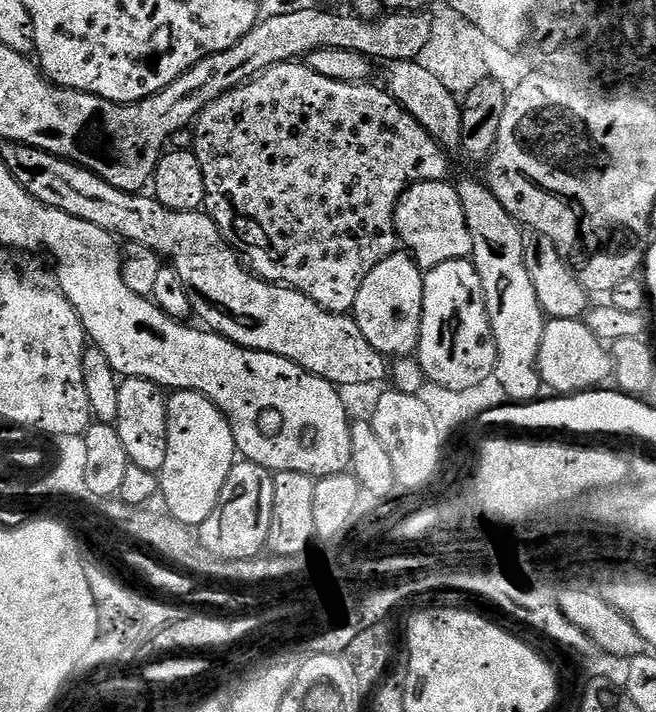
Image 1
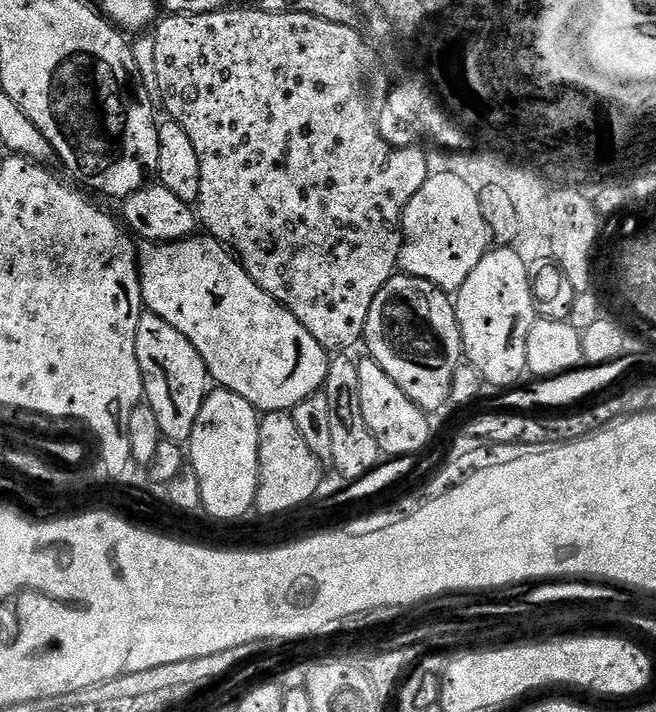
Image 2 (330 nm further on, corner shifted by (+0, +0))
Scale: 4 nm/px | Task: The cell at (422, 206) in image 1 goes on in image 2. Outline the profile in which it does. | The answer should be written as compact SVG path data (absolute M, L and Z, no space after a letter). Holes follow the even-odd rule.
M450 173L429 175L422 190L406 206L402 231L404 245L400 247L399 271L405 276L422 278L449 294L460 291L462 282L470 278L470 270L490 250L486 218L482 218L476 188Z

